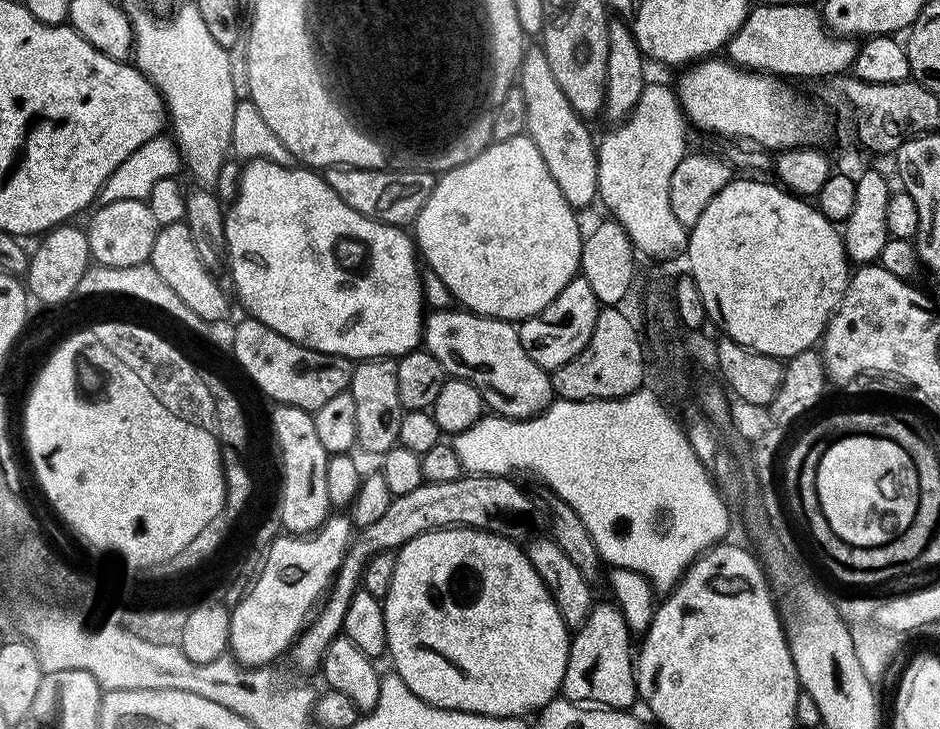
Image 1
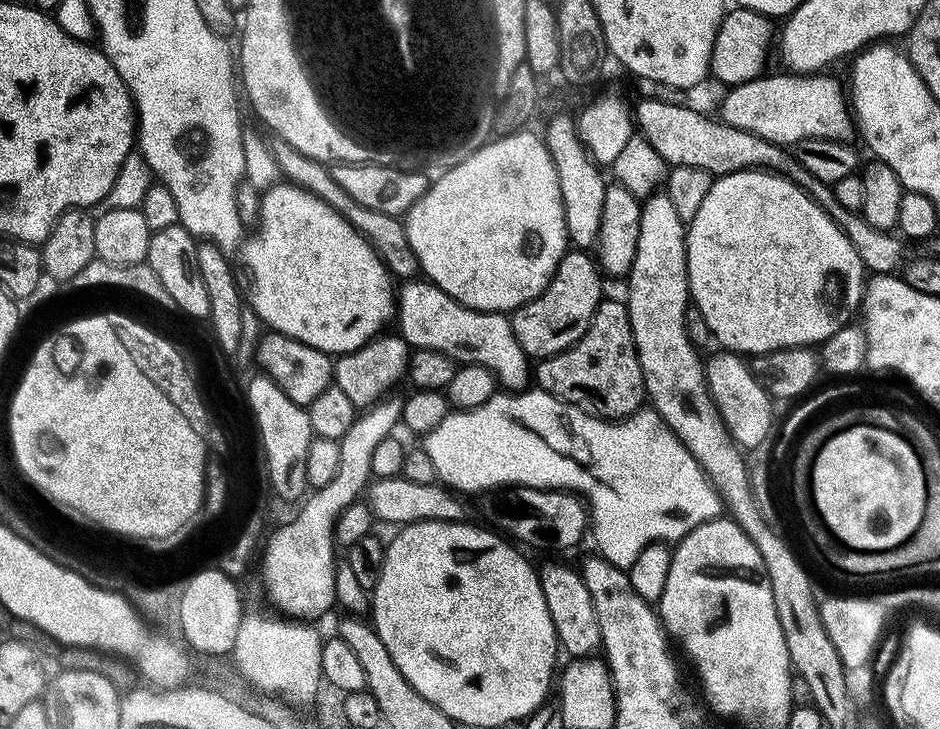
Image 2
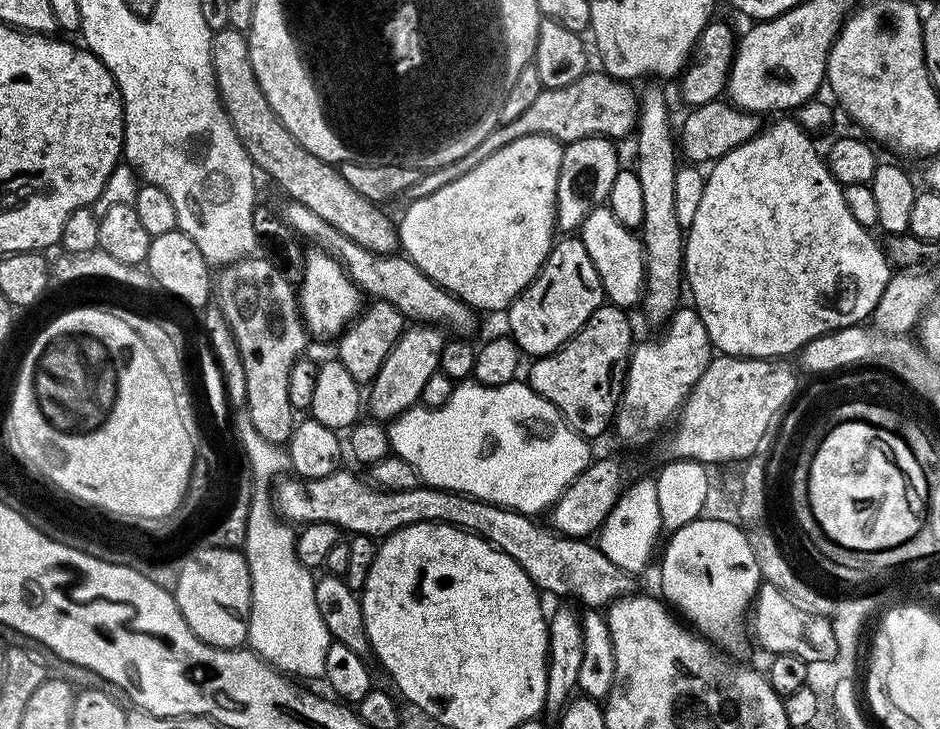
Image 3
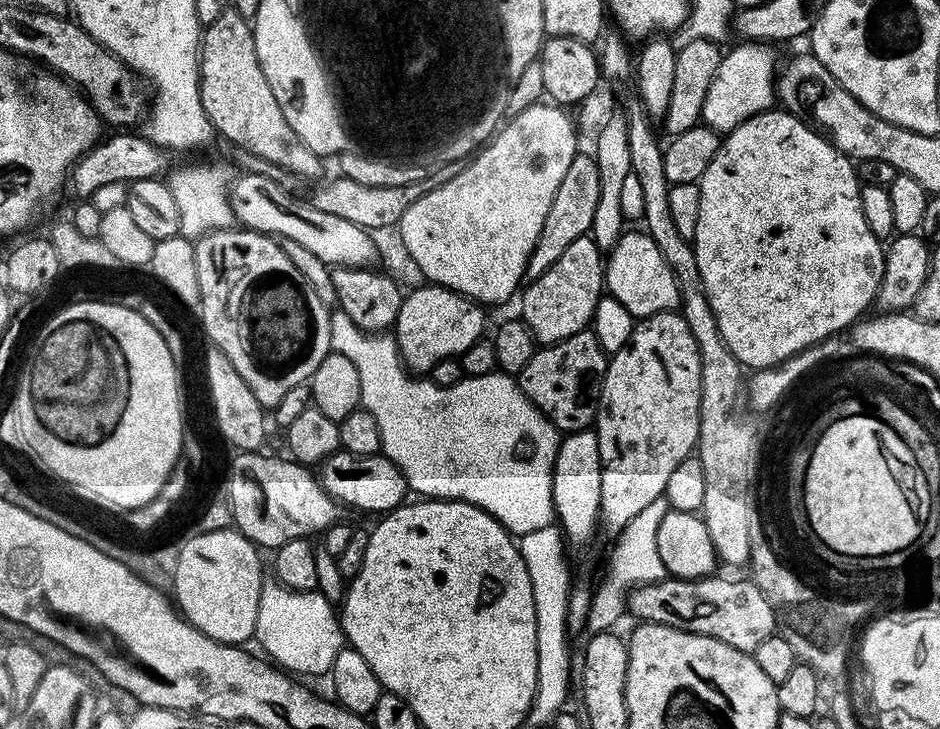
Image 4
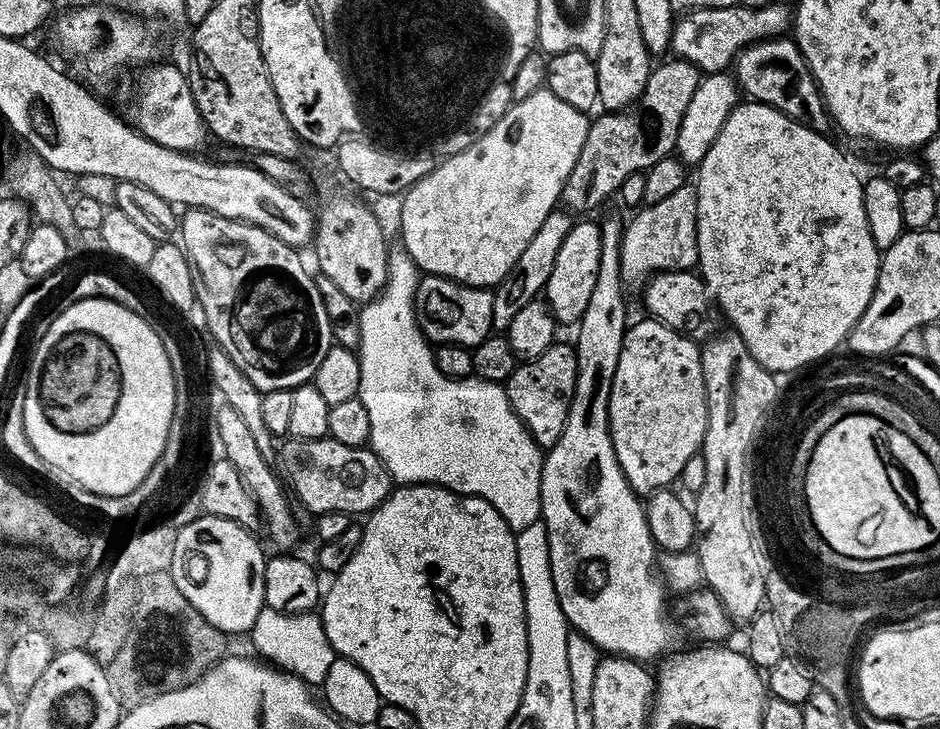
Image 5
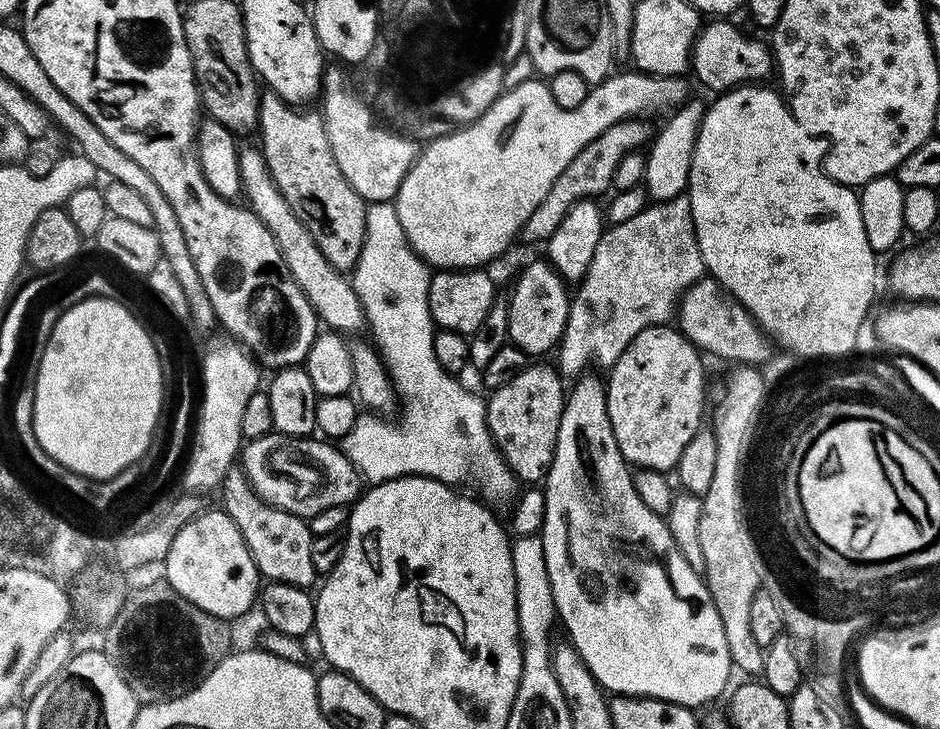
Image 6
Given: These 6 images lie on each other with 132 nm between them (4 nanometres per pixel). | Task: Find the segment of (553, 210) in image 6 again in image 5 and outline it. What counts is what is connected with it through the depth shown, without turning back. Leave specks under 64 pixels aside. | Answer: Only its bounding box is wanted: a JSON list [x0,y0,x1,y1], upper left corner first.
[562,59,702,214]

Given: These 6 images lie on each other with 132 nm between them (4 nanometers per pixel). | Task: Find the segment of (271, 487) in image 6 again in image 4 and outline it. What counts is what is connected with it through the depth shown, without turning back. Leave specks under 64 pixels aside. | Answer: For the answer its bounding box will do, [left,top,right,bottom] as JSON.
[318,450,410,514]

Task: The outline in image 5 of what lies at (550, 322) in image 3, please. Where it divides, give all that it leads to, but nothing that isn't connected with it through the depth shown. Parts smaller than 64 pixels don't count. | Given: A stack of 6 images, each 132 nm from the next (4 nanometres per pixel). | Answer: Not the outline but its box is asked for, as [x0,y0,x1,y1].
[542,218,602,326]

